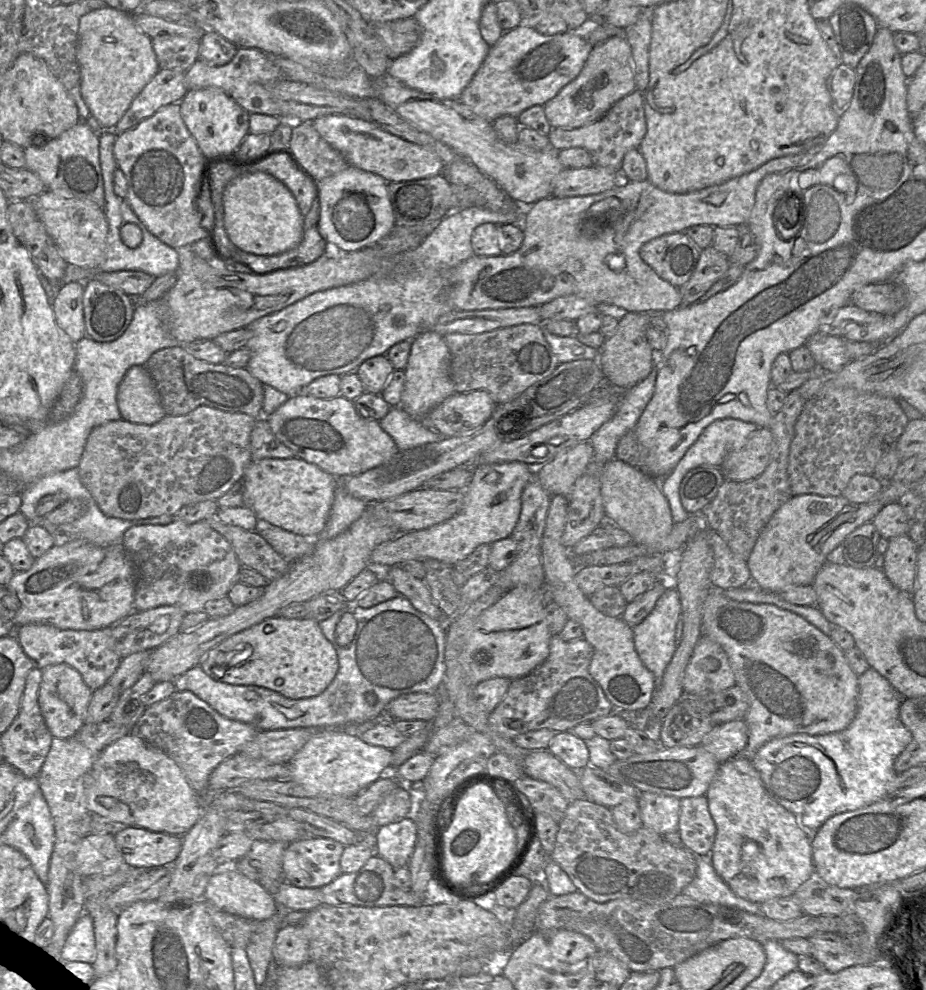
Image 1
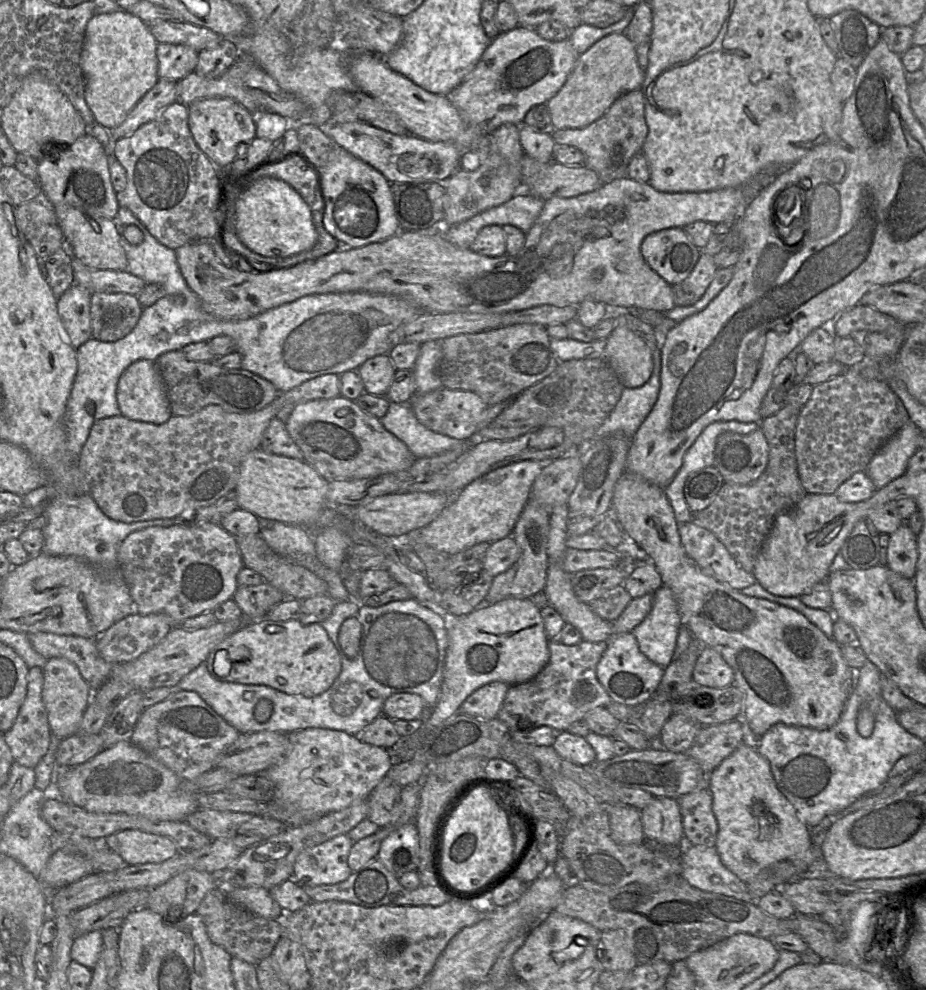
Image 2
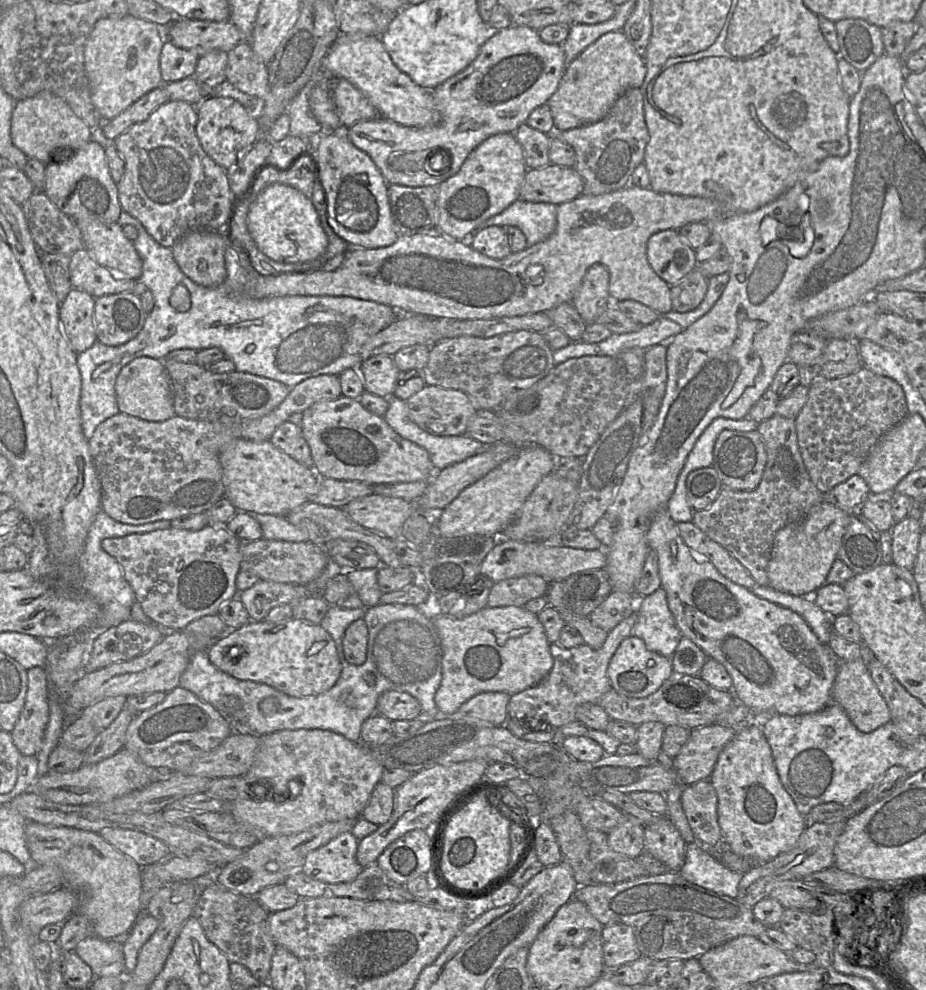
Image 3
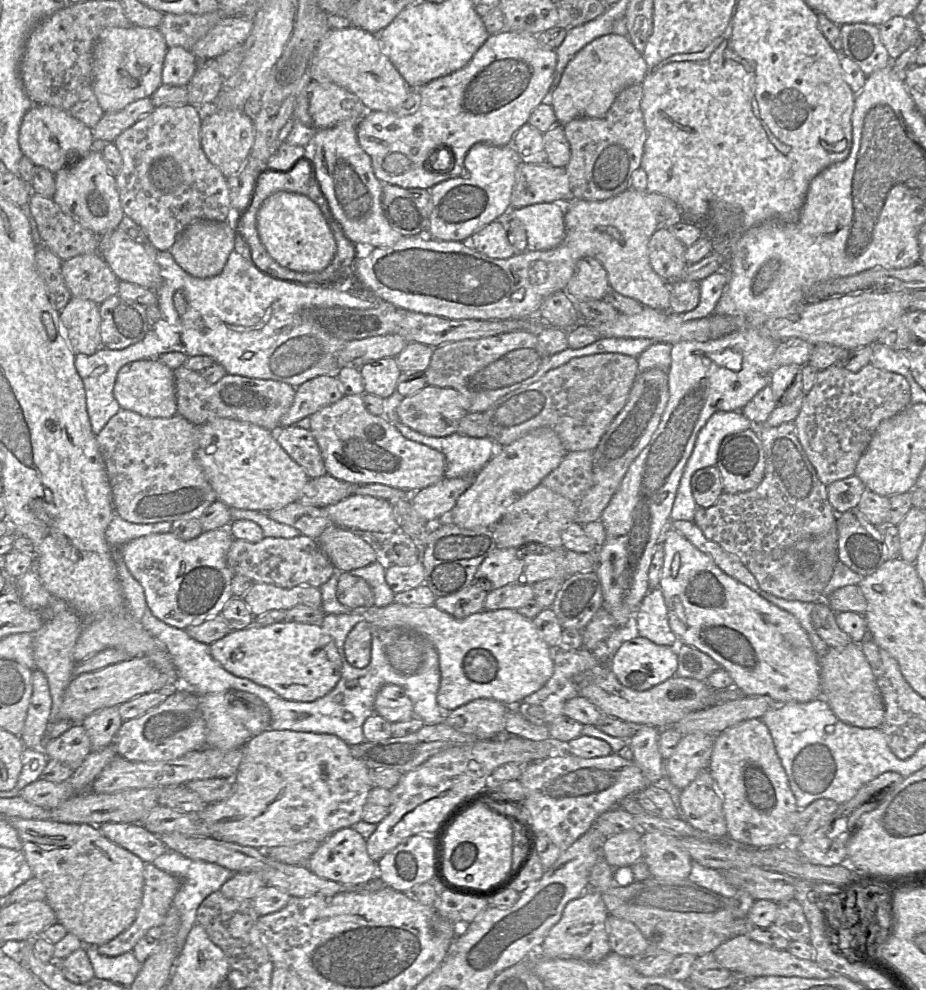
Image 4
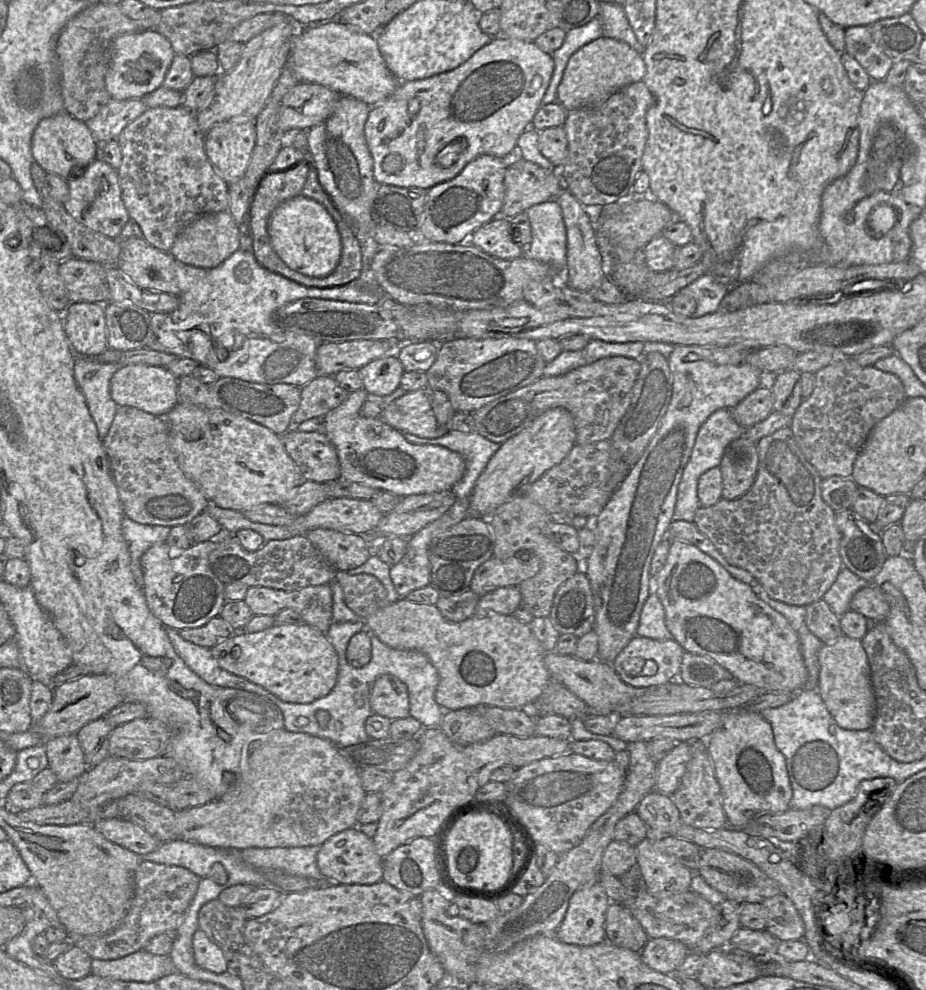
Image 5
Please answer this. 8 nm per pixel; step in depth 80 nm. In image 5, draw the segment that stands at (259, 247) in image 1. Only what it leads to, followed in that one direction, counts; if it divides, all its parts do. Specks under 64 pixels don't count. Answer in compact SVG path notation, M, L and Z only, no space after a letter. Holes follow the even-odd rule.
M303 195L285 201L274 210L269 237L273 250L289 268L310 277L329 275L341 258L341 239L333 218L323 205Z

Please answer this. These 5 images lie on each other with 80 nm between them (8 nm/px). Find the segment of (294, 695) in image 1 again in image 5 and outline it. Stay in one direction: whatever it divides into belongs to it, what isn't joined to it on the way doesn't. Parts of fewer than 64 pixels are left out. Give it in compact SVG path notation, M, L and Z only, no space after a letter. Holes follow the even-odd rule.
M275 624L268 629L254 633L248 633L245 631L234 631L230 637L222 640L221 642L213 646L211 648L211 652L214 659L217 661L218 665L222 669L263 687L284 702L307 704L323 698L332 691L338 678L338 655L336 653L336 650L329 642L326 634L307 624Z

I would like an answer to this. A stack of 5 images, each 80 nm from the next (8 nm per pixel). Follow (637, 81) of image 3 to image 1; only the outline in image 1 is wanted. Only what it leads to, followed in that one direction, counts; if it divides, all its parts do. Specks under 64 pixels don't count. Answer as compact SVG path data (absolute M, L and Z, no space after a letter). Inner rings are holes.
M611 37L595 45L577 78L544 105L552 128L579 128L602 118L620 99L635 91L631 47L625 37Z

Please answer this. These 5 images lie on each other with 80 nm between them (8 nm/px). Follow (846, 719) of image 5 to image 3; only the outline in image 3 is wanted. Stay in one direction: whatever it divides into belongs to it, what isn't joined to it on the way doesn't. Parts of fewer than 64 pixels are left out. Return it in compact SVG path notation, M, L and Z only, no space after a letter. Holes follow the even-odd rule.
M862 658L839 663L831 698L831 702L839 704L855 727L863 733L870 733L891 719L889 708Z

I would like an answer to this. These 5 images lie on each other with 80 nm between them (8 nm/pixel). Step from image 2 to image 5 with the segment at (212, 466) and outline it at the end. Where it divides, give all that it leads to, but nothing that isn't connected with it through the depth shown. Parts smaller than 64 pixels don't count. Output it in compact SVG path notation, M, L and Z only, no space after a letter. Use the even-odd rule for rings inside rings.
M333 376L316 377L301 388L301 402L292 417L291 427L311 418L323 418L341 405L349 395ZM119 406L107 436L102 440L125 517L146 525L185 525L206 510L210 501L198 485L181 470L169 444L169 426L164 417Z

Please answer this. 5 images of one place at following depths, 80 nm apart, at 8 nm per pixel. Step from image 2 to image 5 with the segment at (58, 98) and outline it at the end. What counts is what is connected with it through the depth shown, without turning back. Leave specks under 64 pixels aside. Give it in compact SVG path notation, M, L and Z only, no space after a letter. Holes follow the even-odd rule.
M62 111L39 122L32 136L31 149L35 162L46 173L54 173L69 180L81 175L96 158L97 141L83 121Z

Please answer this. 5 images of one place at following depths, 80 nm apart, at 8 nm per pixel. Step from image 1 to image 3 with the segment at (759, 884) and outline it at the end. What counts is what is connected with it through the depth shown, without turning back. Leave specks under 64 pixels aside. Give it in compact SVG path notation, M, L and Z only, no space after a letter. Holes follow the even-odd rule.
M749 723L737 730L733 739L720 752L709 780L718 799L720 841L738 855L756 859L759 864L766 863L779 854L791 850L807 827L804 816L799 813L779 779L771 747L758 723Z

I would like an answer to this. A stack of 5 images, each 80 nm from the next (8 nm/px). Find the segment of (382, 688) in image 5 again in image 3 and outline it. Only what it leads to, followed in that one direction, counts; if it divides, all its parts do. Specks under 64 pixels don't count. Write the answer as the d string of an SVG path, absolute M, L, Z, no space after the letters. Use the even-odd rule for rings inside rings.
M388 690L377 700L377 712L390 721L413 720L422 713L419 701L406 692Z

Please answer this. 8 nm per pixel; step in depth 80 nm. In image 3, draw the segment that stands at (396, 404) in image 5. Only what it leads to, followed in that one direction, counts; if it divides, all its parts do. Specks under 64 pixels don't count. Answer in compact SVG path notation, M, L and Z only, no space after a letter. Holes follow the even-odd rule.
M426 385L407 401L410 418L424 431L437 436L465 435L471 418L477 412L470 397L460 390Z

